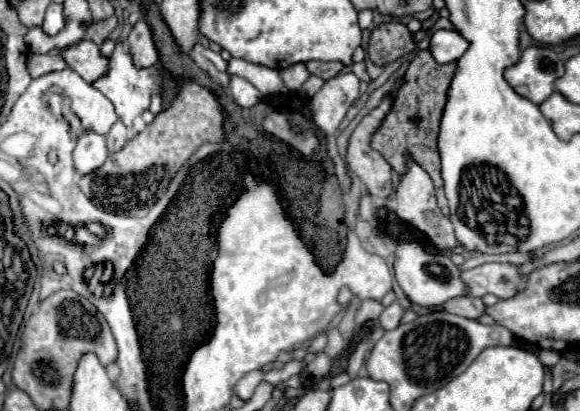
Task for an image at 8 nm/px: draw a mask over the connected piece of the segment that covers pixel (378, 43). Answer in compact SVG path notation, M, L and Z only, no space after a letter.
M382 23L370 31L368 57L374 65L386 65L398 57L414 51L414 41L406 25L402 23Z

